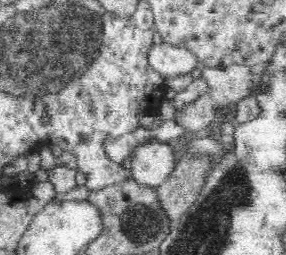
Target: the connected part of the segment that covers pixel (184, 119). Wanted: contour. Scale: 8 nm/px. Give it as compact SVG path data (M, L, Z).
M250 66L206 67L202 69L201 75L206 79L209 90L195 101L186 104L179 115L179 122L191 132L196 132L214 121L223 119L225 116L222 111L226 107L233 107L243 97L249 96L257 80L257 77L250 72Z

